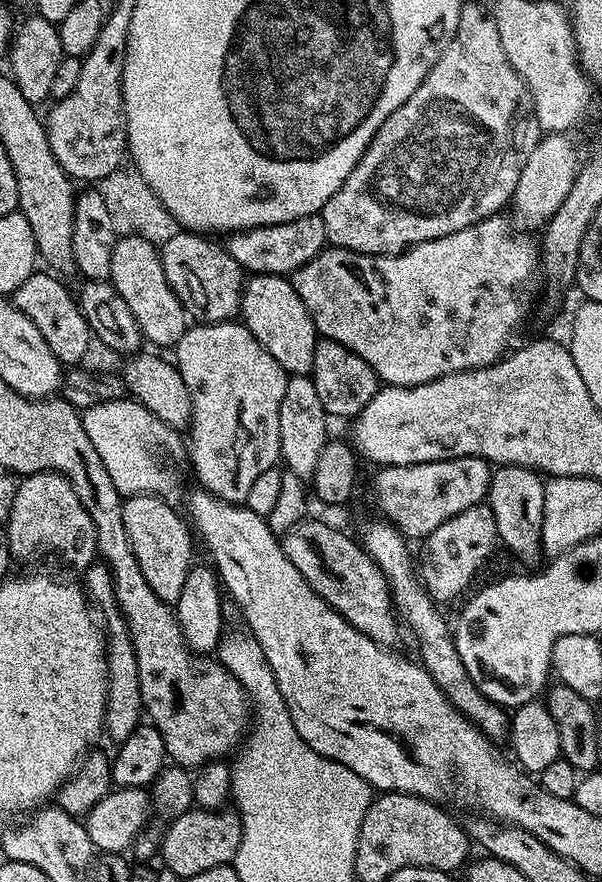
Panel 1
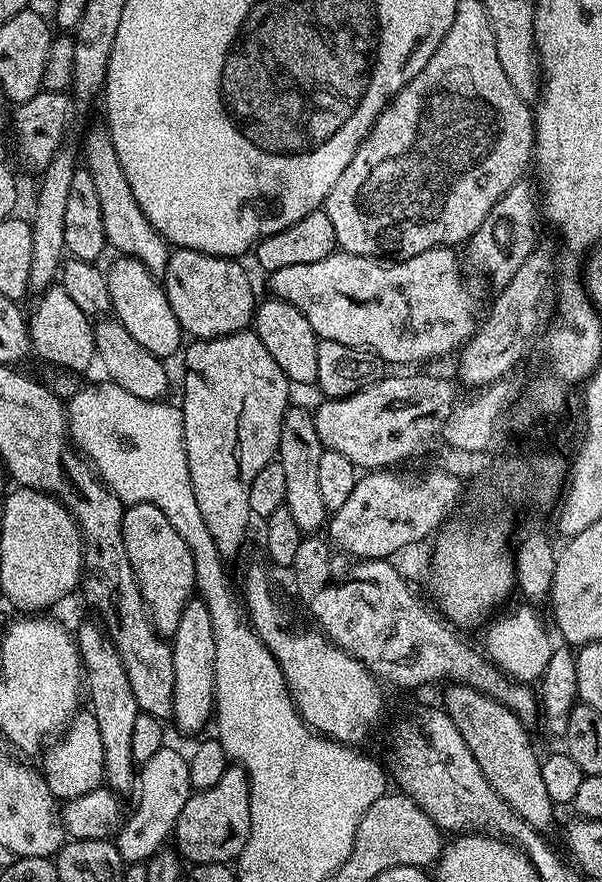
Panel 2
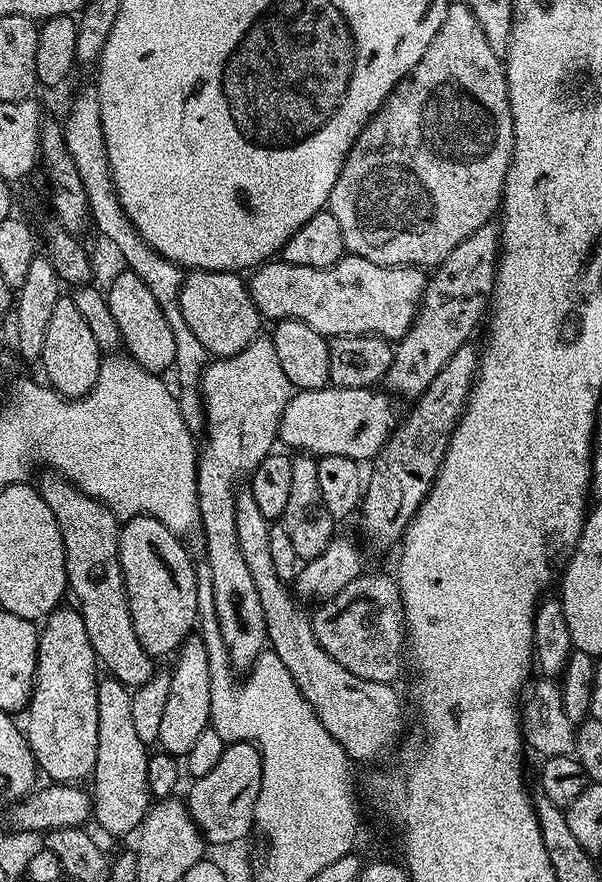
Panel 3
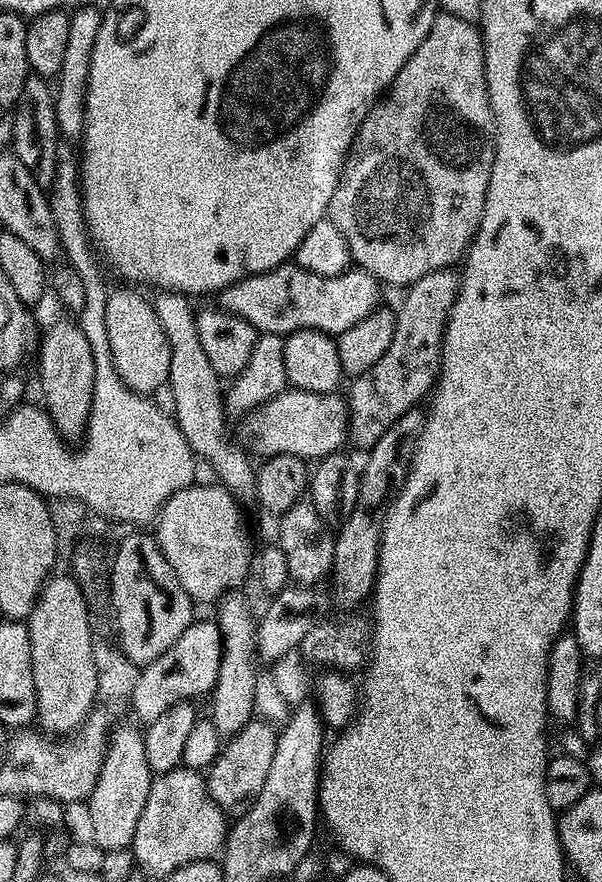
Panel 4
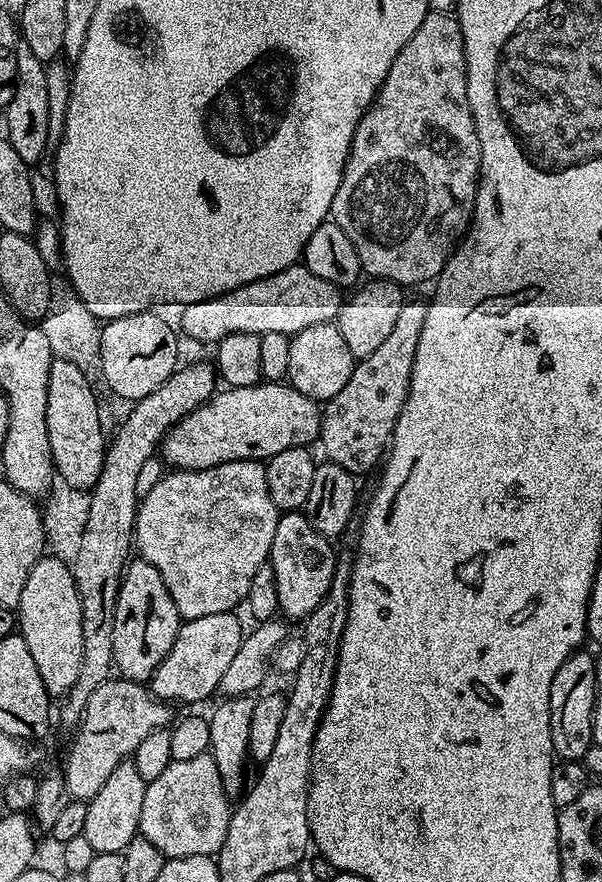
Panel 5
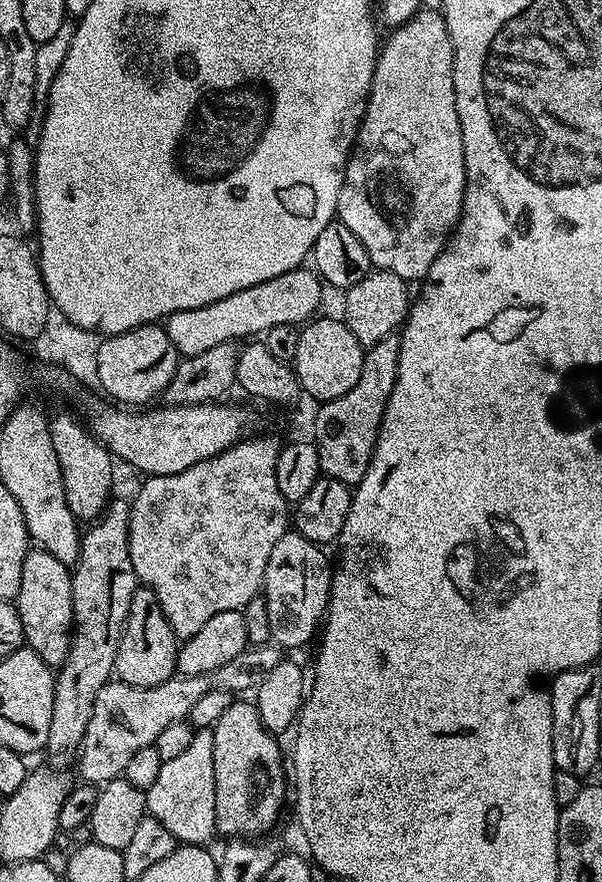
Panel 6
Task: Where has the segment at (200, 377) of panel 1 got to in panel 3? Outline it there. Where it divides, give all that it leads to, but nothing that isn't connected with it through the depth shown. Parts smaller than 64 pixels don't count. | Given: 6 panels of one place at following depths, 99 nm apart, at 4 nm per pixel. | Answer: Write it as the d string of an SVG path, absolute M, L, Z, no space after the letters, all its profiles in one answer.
M271 335L257 336L246 350L233 356L221 356L213 359L204 369L204 378L200 381L200 394L204 401L204 432L202 447L196 462L196 497L200 511L200 528L204 532L204 552L210 566L212 585L214 586L214 610L222 634L222 642L228 651L228 663L236 670L247 670L265 651L268 644L266 618L262 614L262 601L258 598L258 589L254 586L246 558L242 558L242 549L238 546L238 522L234 522L236 513L236 476L247 477L273 451L280 430L280 419L288 405L288 399L294 395L292 383L278 363L278 354L274 354L274 342Z

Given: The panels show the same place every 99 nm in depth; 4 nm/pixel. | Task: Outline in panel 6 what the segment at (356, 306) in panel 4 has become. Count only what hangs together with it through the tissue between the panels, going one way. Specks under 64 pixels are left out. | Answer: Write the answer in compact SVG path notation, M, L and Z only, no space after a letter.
M301 266L286 274L278 274L278 278L238 290L238 294L230 294L218 302L210 302L194 310L178 310L173 316L167 317L162 326L181 357L193 356L213 346L259 337L256 336L259 332L260 335L266 334L274 326L303 325L317 315L316 307L324 292L326 288L319 275L311 267Z

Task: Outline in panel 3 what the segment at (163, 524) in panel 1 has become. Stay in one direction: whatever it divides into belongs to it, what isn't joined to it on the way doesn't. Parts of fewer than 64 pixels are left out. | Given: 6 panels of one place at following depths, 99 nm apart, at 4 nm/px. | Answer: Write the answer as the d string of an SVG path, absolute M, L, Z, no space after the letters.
M135 516L120 525L120 565L134 622L134 634L154 658L171 657L193 635L198 624L196 564L184 549L185 541L171 532L158 518Z

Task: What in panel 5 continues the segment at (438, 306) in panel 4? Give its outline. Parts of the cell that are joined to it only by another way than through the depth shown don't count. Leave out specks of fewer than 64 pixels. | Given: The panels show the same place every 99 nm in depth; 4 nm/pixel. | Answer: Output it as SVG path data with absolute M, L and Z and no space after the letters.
M409 299L403 306L402 311L398 314L398 319L393 328L390 329L390 334L382 341L382 346L378 346L378 350L374 350L374 354L370 354L365 358L365 360L356 361L356 369L350 374L350 378L346 382L346 386L342 386L341 392L339 394L334 394L334 398L327 401L323 405L322 415L320 417L320 435L318 437L318 444L324 447L324 452L331 463L342 466L342 470L351 472L353 476L360 478L363 477L363 472L368 472L372 467L379 465L381 461L385 459L386 453L392 443L392 431L394 426L398 422L398 414L402 414L402 406L406 402L408 397L408 387L410 386L410 378L412 377L412 371L414 370L414 354L418 350L418 338L422 338L422 326L426 323L428 306L427 303Z

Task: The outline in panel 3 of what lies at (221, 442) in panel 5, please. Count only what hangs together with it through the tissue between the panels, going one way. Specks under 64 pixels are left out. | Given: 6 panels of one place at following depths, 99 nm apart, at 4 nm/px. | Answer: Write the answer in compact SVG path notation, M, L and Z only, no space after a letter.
M325 386L314 390L297 391L288 399L286 410L280 419L278 433L279 443L288 448L296 448L297 453L311 454L317 458L321 456L341 456L357 462L371 461L373 456L378 455L382 446L388 441L393 428L398 423L396 408L393 397L384 390L372 388L334 388Z

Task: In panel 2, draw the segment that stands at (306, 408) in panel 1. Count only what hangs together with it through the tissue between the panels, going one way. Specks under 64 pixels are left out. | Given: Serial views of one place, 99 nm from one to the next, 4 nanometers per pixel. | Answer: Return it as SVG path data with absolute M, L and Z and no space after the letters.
M289 407L280 431L278 463L286 477L284 507L290 510L290 515L294 517L294 523L302 534L319 533L330 519L326 502L322 502L322 494L318 491L318 465L325 451L324 444L318 438L315 415L309 409L307 412L304 408Z

